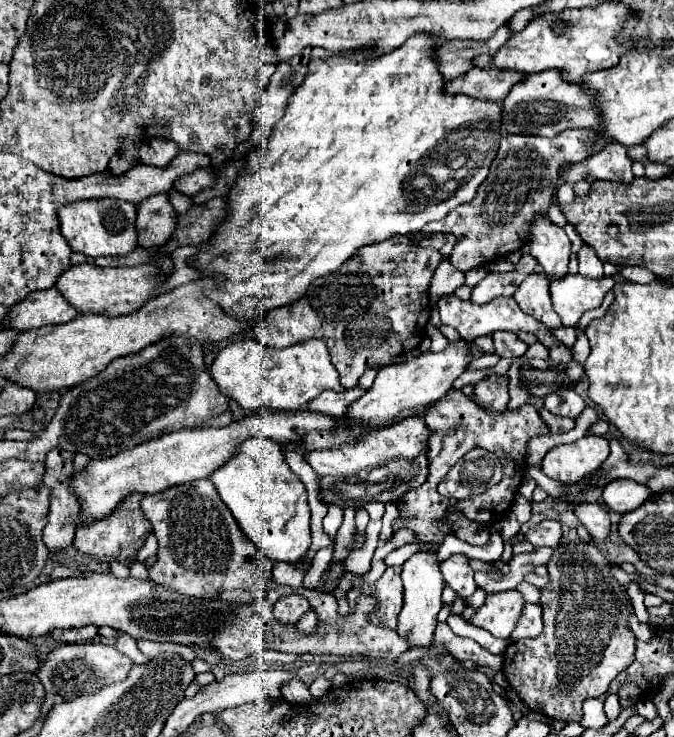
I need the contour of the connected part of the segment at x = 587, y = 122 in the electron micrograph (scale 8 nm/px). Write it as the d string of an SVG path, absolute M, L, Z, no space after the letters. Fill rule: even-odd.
M543 71L541 75L527 75L513 85L501 103L501 127L513 135L553 137L565 129L595 127L595 107L591 107L591 99L579 91L579 85L563 81L559 71Z

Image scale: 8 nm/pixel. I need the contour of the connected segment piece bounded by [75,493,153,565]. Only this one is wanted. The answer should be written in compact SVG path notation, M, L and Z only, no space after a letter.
M131 493L117 505L113 513L105 515L103 519L93 521L91 525L79 525L75 533L75 549L83 555L95 557L99 563L105 563L105 565L109 565L111 561L131 565L137 551L143 547L147 535L153 531L151 523L141 511L141 505L139 505L141 499L143 499L141 493Z

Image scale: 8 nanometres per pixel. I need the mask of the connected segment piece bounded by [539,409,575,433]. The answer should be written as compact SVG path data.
M541 409L539 415L541 415L541 421L549 427L551 433L565 433L565 431L575 427L573 419L559 419L557 415L551 415L547 409Z

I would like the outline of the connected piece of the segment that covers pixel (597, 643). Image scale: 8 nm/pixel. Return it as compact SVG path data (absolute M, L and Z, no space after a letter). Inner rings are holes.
M565 529L565 531L563 531L563 537L561 537L559 545L553 549L553 555L551 555L551 559L549 559L549 563L547 563L547 569L549 569L549 583L541 589L541 601L539 601L541 607L543 607L543 633L541 633L537 639L523 639L523 641L511 643L511 645L507 647L507 651L505 651L505 655L503 655L503 657L505 657L503 673L509 677L509 683L511 683L511 687L517 691L517 695L519 695L533 711L543 713L543 715L547 715L549 719L579 721L581 715L583 715L583 709L581 709L583 701L585 701L587 697L599 697L599 695L603 695L603 693L609 689L609 683L611 683L621 671L625 671L625 669L633 663L633 659L635 659L635 641L637 641L637 639L635 639L635 633L633 633L631 627L629 627L629 607L631 607L631 599L629 599L629 595L625 593L625 587L623 587L623 593L621 593L621 583L611 575L611 571L609 571L609 561L607 561L607 557L603 555L603 551L601 551L599 547L595 547L593 543L581 541L573 529Z

